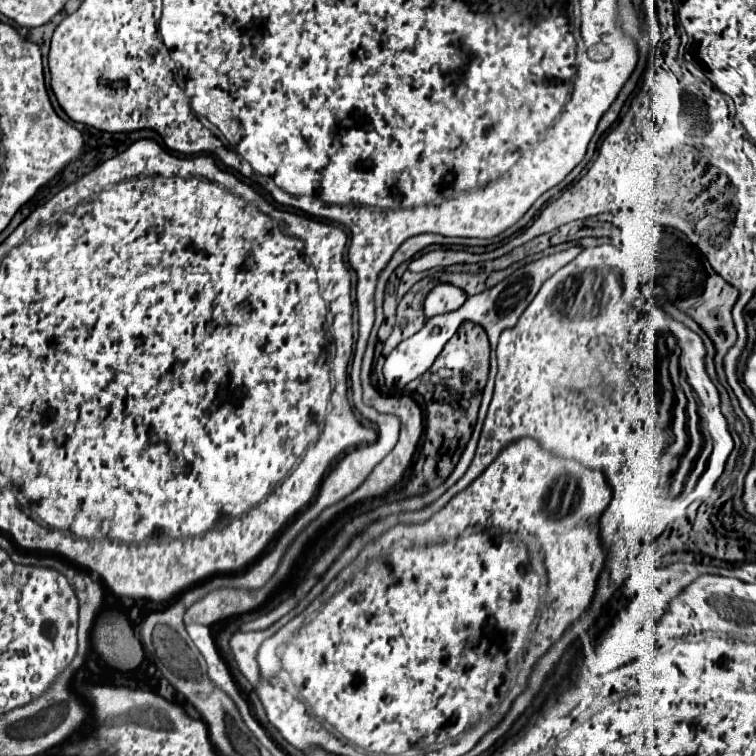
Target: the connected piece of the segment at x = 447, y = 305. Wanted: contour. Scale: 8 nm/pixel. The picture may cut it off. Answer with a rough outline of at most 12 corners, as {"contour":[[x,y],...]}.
{"contour":[[436,283],[424,301],[426,317],[458,309],[466,293],[450,283]]}

